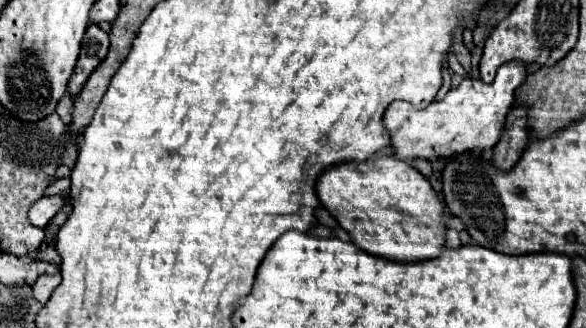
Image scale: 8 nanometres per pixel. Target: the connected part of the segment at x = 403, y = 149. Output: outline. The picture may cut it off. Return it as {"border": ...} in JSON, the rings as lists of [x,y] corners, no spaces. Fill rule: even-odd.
{"border":[[[518,61],[504,63],[492,85],[476,79],[462,79],[462,83],[446,93],[442,101],[432,101],[426,109],[414,109],[406,101],[394,101],[384,111],[382,123],[390,133],[390,147],[394,155],[406,163],[414,159],[434,161],[438,157],[462,155],[466,151],[482,151],[498,143],[498,131],[512,107],[514,91],[526,79],[526,65]]]}

